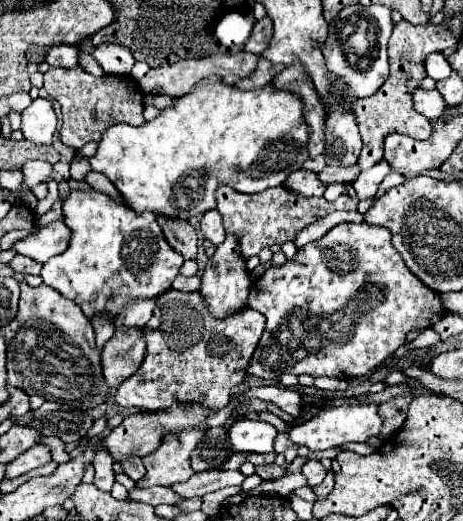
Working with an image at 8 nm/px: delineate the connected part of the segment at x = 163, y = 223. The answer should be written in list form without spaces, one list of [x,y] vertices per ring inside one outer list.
[[[157,218],[167,244],[185,260],[197,258],[197,232],[189,222],[175,222],[171,218]]]

